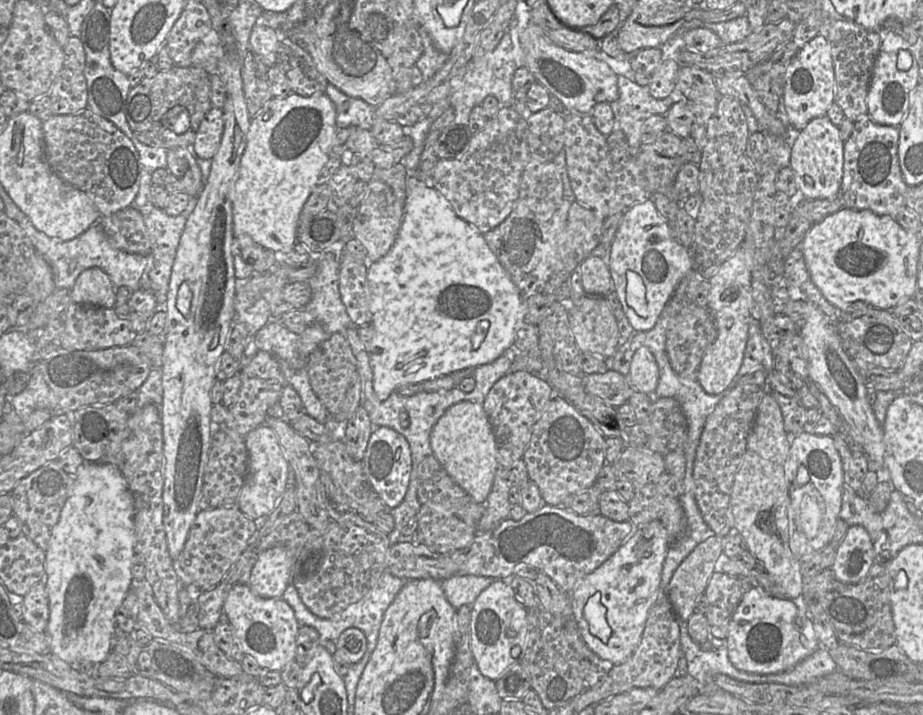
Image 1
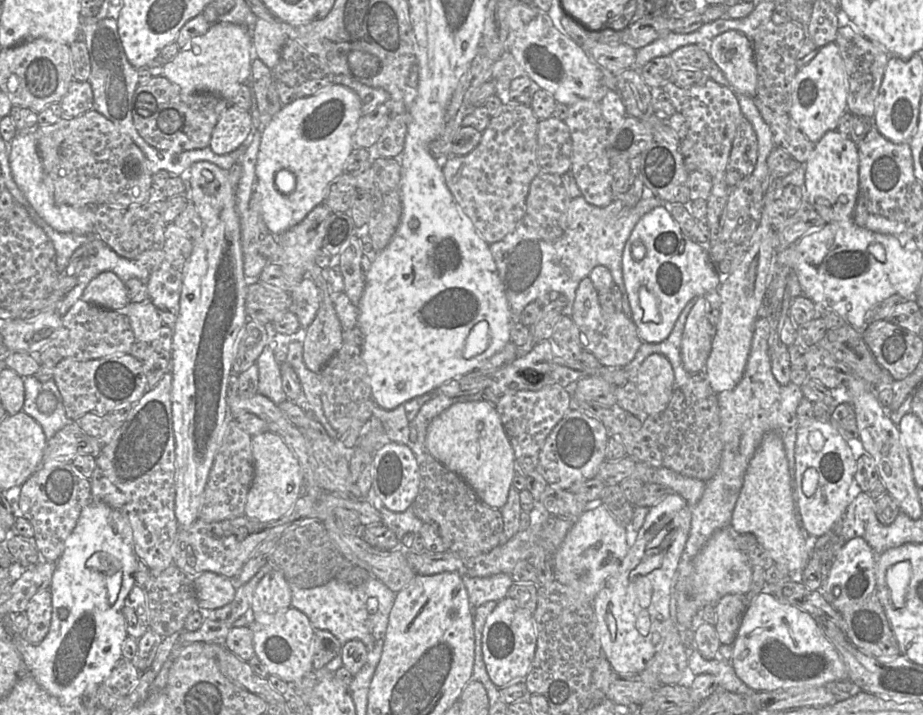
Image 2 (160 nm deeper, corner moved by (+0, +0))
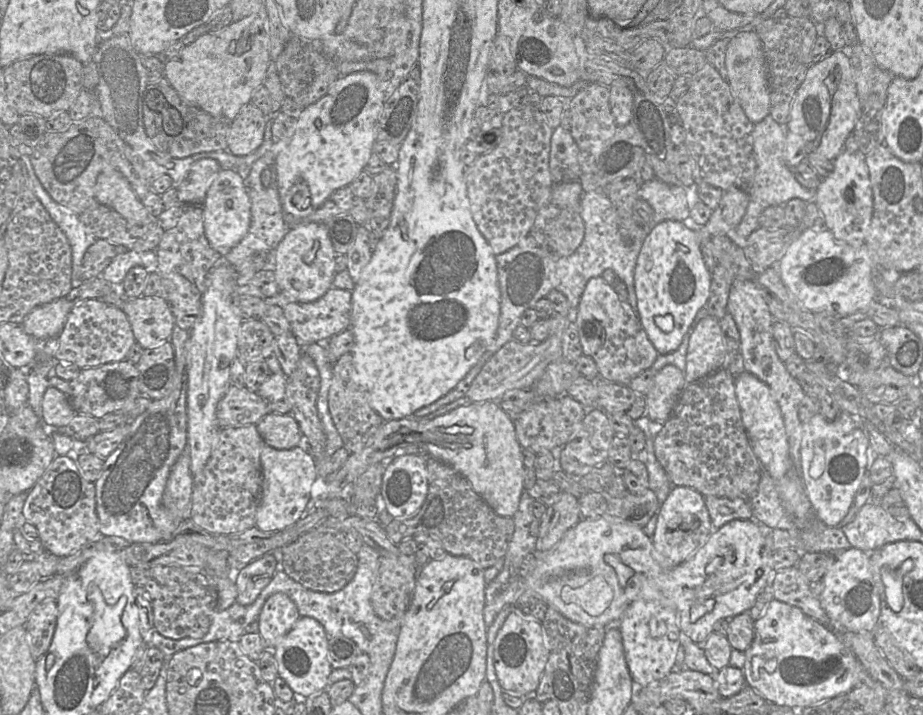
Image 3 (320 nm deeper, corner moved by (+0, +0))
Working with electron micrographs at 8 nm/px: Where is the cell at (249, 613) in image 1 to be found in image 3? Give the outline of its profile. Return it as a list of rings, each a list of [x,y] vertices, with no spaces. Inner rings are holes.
[[[300,616],[292,629],[269,650],[273,650],[278,676],[286,681],[294,693],[309,697],[327,691],[328,678],[333,670],[329,662],[328,635],[316,619]]]

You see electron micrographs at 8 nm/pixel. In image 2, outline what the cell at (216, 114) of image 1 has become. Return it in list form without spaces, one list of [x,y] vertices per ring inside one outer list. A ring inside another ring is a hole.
[[[228,106],[212,132],[209,148],[218,155],[229,154],[245,142],[252,130],[250,111]]]

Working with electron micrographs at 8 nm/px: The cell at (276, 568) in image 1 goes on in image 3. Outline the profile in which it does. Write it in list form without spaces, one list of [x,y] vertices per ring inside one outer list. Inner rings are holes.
[[[284,593],[269,596],[258,617],[259,634],[266,647],[273,649],[299,619],[296,604]]]

